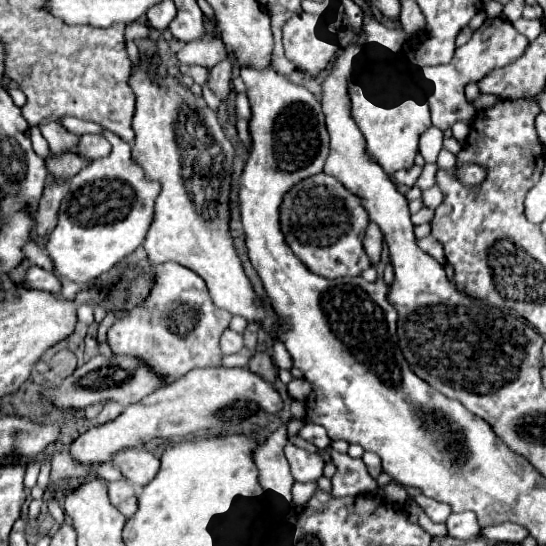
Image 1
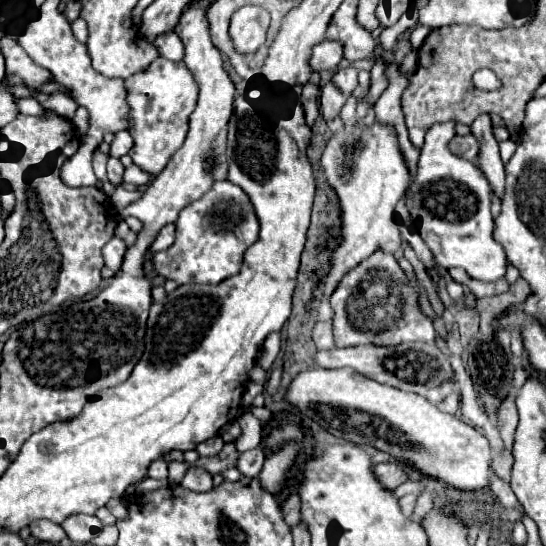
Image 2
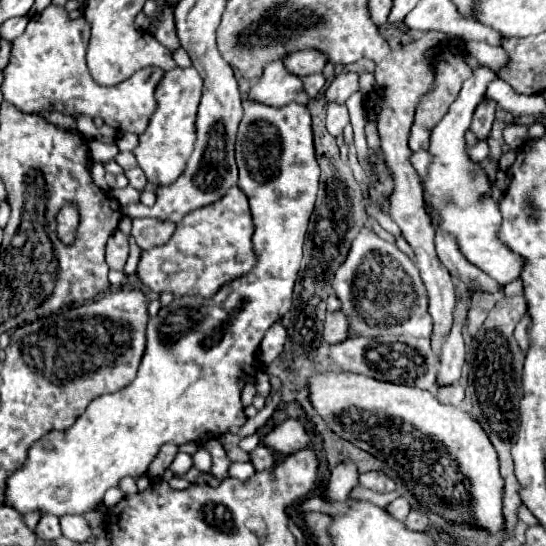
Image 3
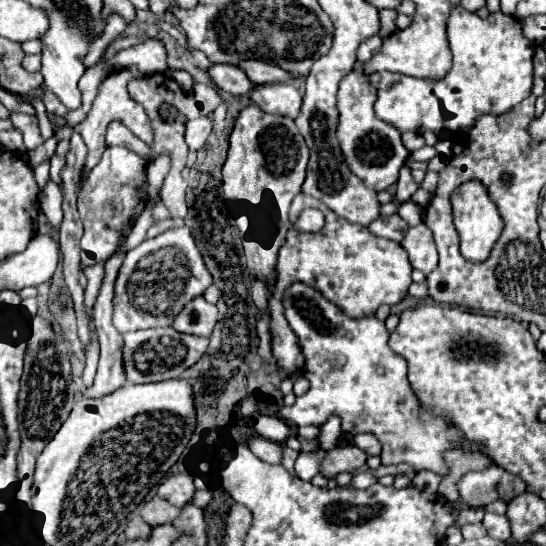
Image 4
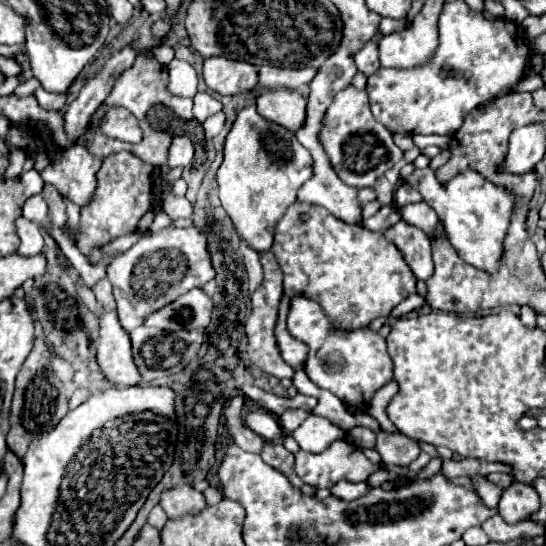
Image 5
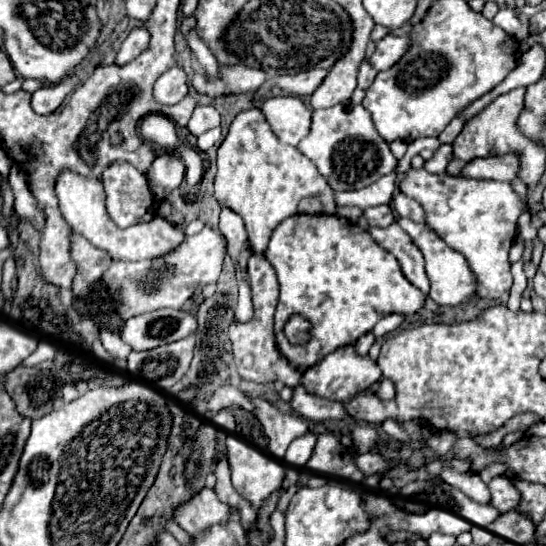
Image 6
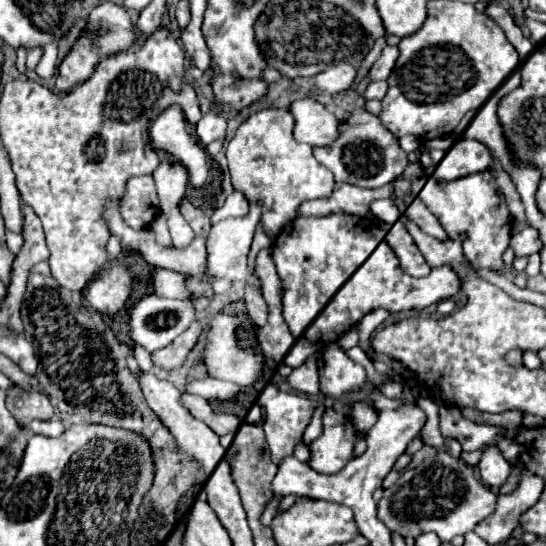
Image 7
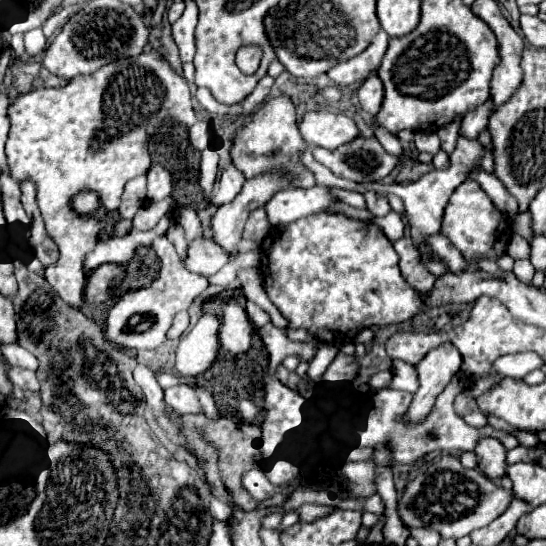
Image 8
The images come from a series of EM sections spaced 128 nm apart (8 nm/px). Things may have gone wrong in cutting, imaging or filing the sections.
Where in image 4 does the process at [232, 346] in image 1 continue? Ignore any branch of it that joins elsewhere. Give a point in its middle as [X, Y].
[199, 318]

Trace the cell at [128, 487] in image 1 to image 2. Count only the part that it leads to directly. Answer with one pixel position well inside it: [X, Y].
[424, 504]

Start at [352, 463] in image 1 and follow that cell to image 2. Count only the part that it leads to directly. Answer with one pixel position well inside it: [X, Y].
[197, 481]

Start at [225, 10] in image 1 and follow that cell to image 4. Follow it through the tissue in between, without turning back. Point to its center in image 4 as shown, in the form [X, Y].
[282, 99]

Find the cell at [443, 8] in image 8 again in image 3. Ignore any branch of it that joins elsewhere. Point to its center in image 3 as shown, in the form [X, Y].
[47, 72]

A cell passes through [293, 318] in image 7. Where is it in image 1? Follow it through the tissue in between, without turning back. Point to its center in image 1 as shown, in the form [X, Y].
[324, 225]

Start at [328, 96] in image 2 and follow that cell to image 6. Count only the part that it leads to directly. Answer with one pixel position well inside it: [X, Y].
[167, 172]

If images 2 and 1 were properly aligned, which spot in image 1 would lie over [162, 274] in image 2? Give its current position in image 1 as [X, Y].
[383, 274]

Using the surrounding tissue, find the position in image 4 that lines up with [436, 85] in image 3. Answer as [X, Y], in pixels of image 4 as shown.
[109, 85]

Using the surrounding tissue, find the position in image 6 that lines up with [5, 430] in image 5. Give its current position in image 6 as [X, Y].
[13, 415]

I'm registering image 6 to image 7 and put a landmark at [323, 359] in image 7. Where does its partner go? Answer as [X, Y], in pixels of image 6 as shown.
[327, 375]

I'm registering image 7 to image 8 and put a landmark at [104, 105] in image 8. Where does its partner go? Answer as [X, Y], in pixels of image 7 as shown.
[107, 108]

